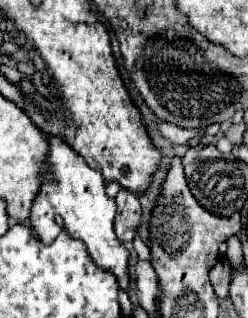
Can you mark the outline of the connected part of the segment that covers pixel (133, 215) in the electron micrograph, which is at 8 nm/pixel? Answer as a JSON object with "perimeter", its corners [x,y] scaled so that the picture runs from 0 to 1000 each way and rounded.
{"perimeter":[[[492,591],[468,610],[468,648],[476,648],[476,660],[468,660],[468,692],[460,692],[460,723],[468,723],[476,755],[492,767],[516,767],[516,761],[532,761],[556,698],[565,698],[556,616],[540,604]]]}

